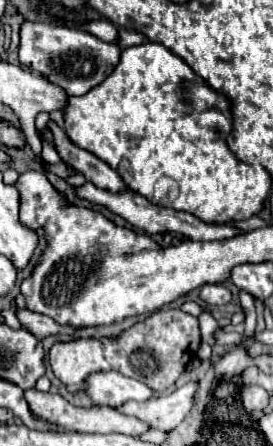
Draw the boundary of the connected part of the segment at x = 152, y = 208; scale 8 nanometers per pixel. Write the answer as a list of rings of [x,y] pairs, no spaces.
[[[85,181],[85,185],[75,187],[75,193],[77,193],[77,197],[81,197],[81,199],[87,199],[87,201],[91,201],[91,203],[95,203],[95,205],[107,207],[111,213],[123,217],[127,223],[131,223],[133,227],[143,229],[145,233],[183,233],[183,235],[187,235],[189,239],[195,239],[195,241],[229,239],[229,237],[233,237],[233,235],[243,233],[243,231],[239,231],[237,227],[231,227],[231,225],[211,225],[211,223],[205,223],[205,221],[197,219],[197,217],[191,215],[191,213],[153,205],[147,197],[143,197],[141,193],[137,193],[137,191],[133,191],[133,189],[123,189],[123,191],[119,191],[119,193],[111,193],[111,191],[105,191],[105,189],[95,187],[91,181]]]

